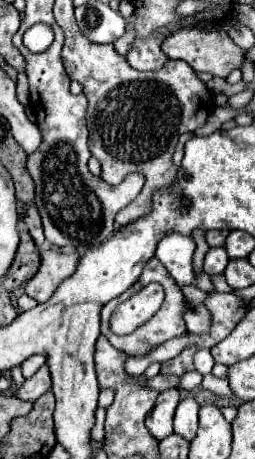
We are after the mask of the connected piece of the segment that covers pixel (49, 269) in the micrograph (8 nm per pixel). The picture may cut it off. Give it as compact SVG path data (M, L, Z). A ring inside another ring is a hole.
M42 251L42 265L38 273L26 283L26 295L38 303L46 303L58 285L76 271L78 253L60 253L60 251Z

